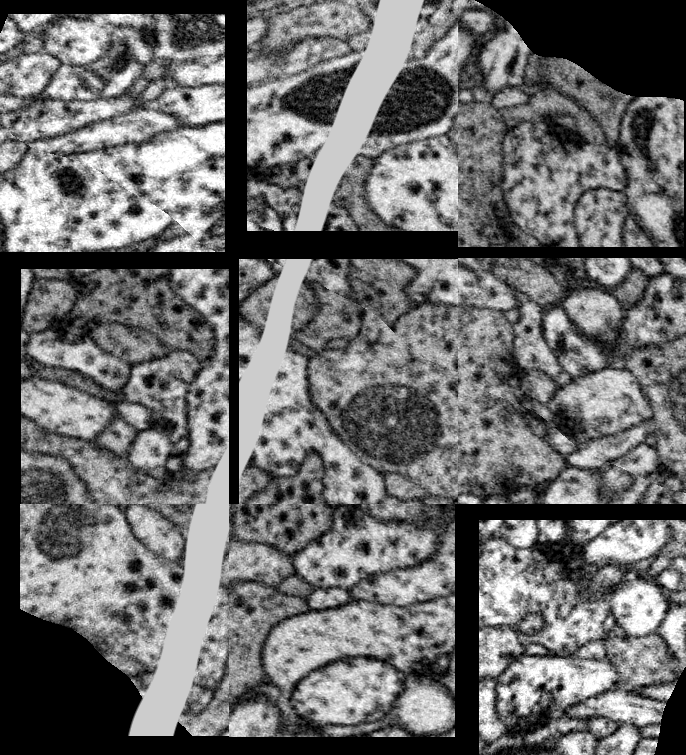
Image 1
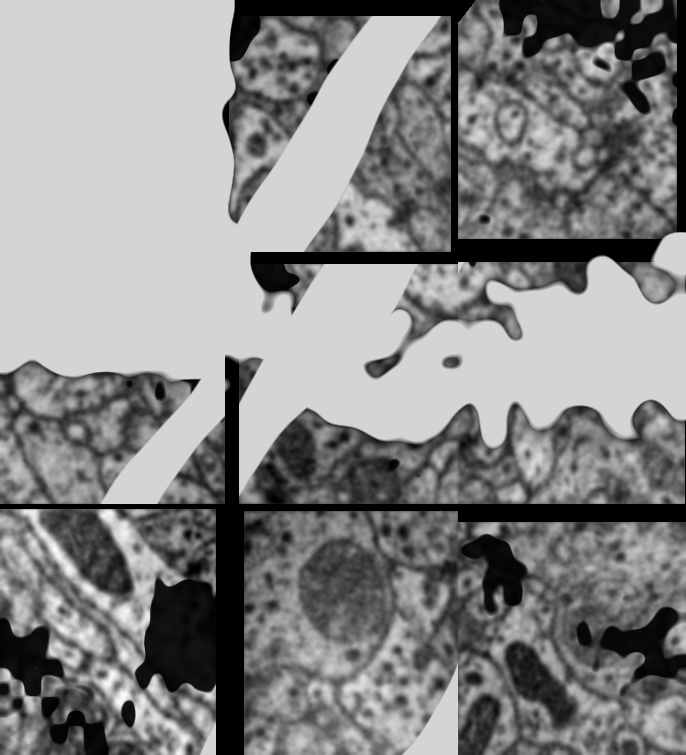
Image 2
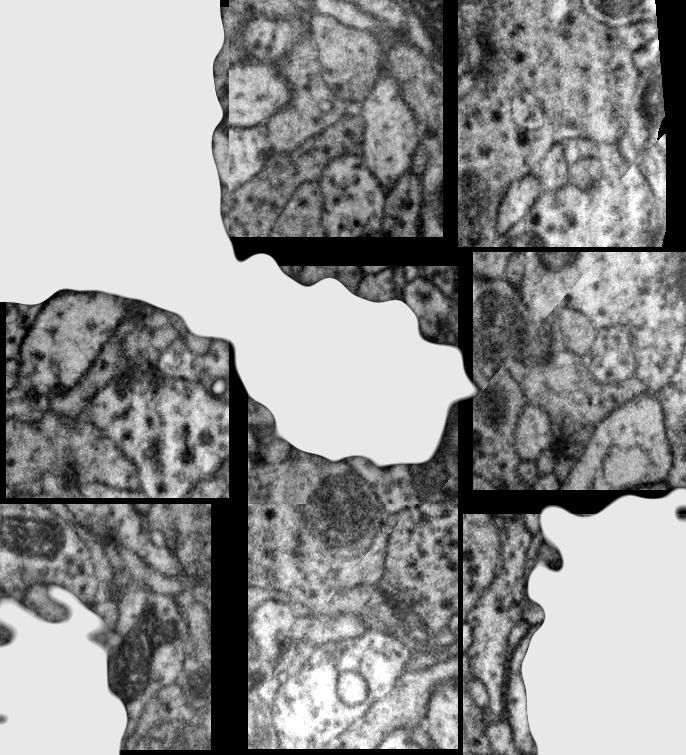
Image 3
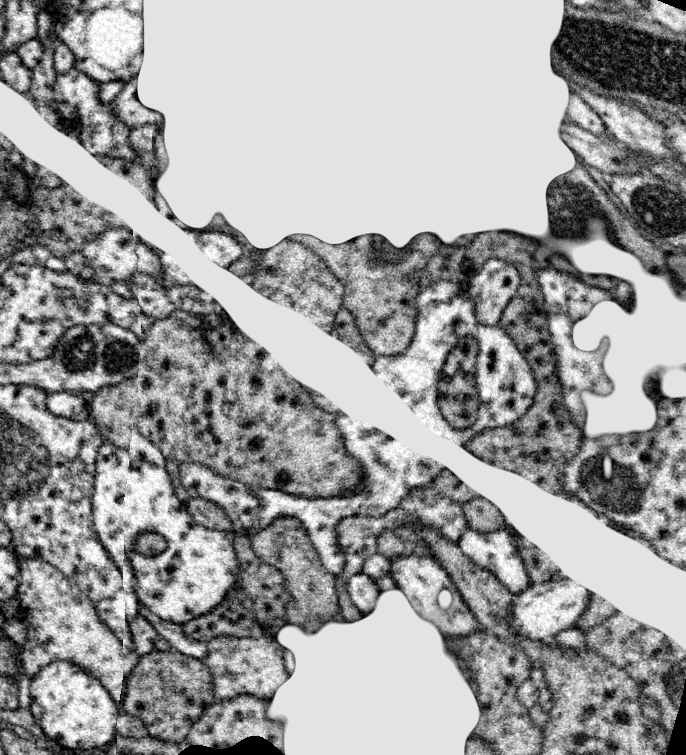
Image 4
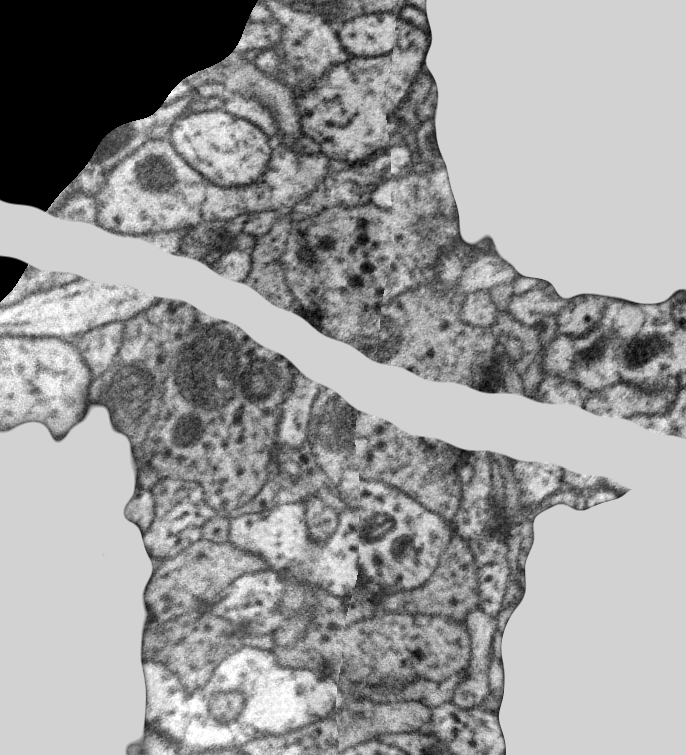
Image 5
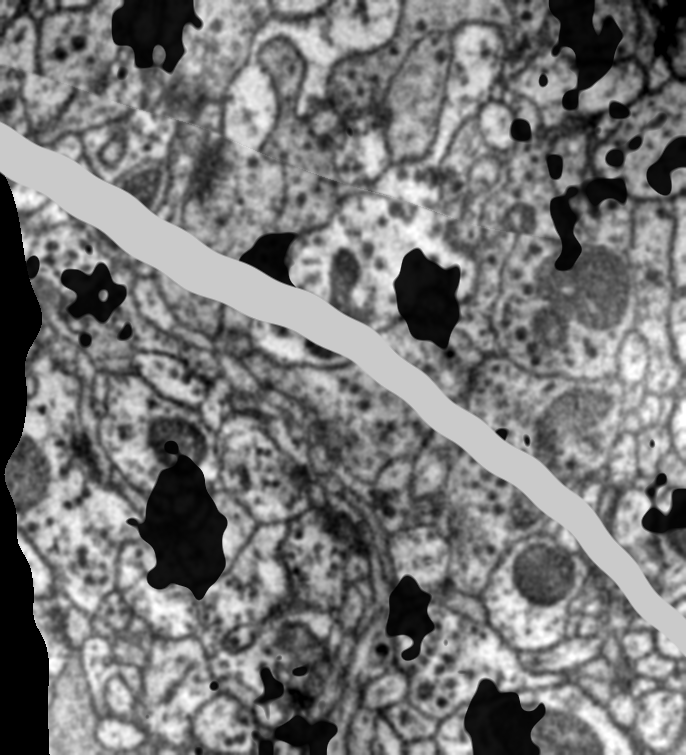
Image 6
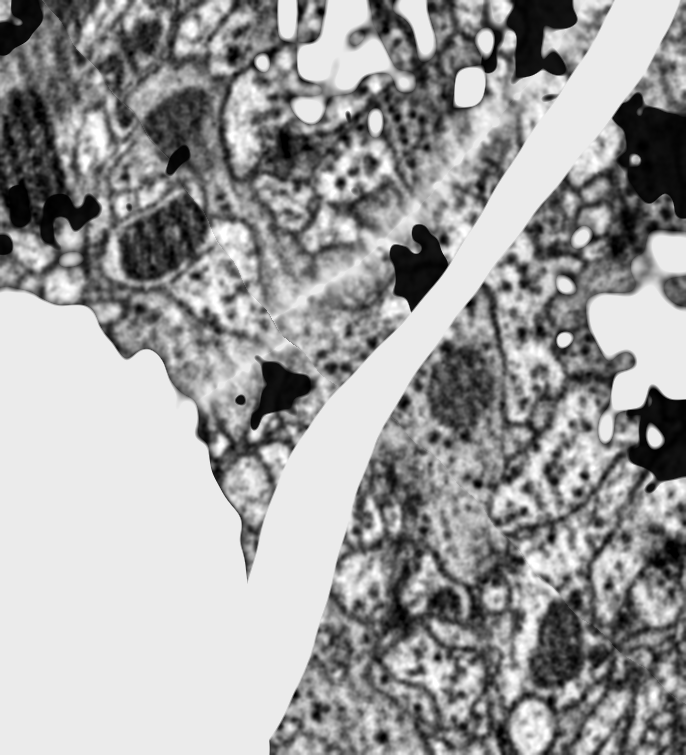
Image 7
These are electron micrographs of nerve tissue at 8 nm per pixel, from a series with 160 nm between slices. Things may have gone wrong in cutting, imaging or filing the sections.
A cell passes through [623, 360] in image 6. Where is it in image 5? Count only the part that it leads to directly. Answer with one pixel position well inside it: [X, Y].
[232, 268]

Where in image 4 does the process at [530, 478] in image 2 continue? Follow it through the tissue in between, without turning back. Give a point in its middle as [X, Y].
[428, 597]

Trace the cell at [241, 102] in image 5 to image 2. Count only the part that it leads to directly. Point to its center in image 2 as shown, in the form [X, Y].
[107, 425]

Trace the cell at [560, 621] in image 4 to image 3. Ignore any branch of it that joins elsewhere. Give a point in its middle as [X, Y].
[245, 95]

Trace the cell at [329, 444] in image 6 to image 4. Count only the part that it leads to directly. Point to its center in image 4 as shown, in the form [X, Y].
[174, 391]

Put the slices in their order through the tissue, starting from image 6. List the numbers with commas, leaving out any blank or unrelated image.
6, 5, 3, 2, 1, 7, 4

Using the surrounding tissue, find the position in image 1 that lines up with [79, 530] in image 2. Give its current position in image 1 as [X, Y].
[398, 107]

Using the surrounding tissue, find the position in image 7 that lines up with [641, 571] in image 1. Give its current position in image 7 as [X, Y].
[501, 697]

